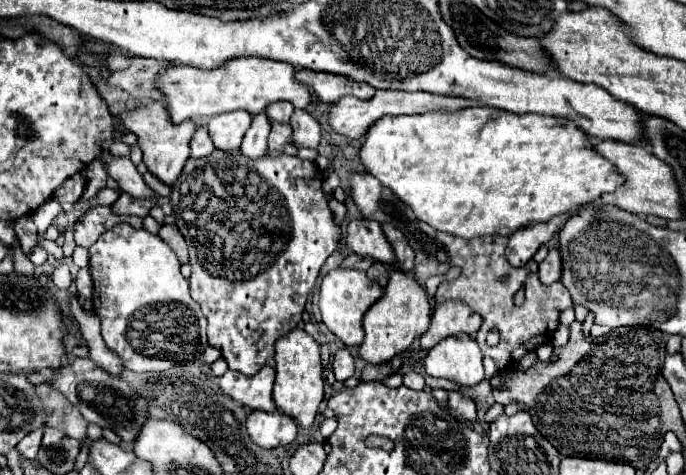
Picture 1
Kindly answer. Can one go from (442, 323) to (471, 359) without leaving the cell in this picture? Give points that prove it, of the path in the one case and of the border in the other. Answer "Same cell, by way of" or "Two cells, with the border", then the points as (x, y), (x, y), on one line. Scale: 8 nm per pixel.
Two cells, with the border (423, 355), (426, 355), (431, 349), (435, 348), (435, 345), (438, 345), (447, 337), (464, 333), (476, 338)

